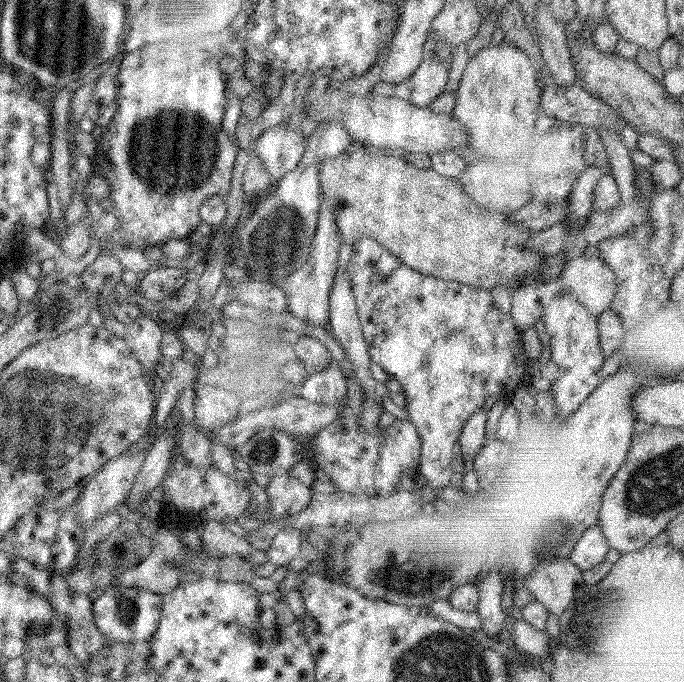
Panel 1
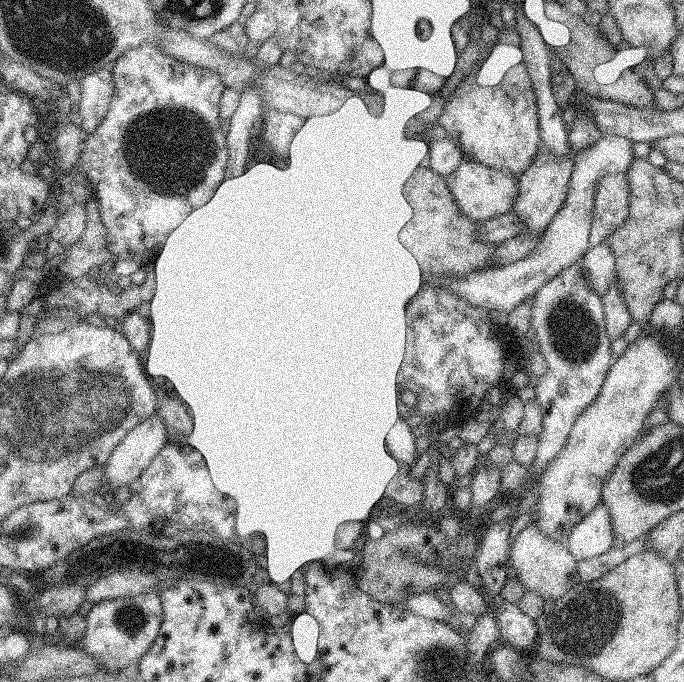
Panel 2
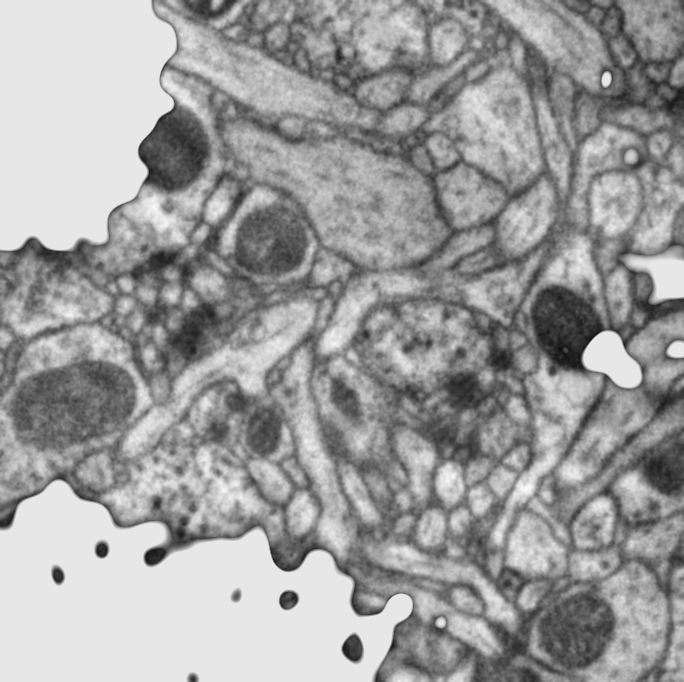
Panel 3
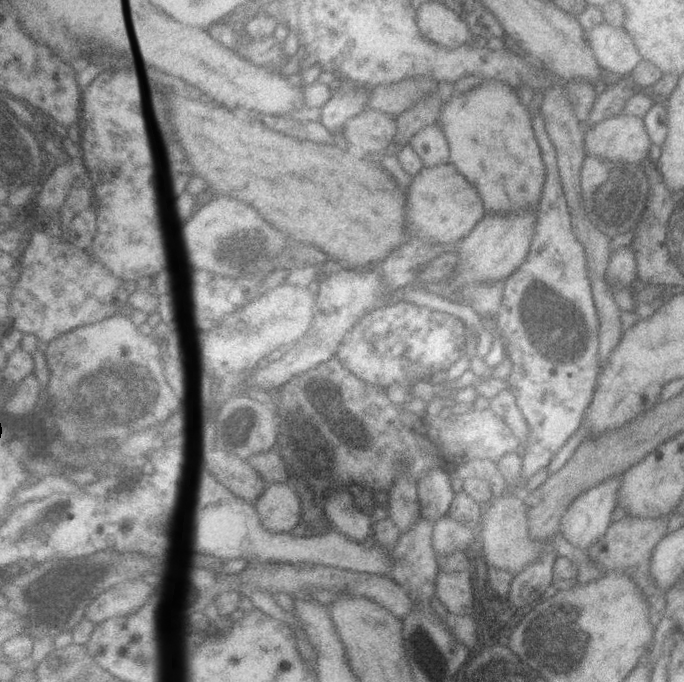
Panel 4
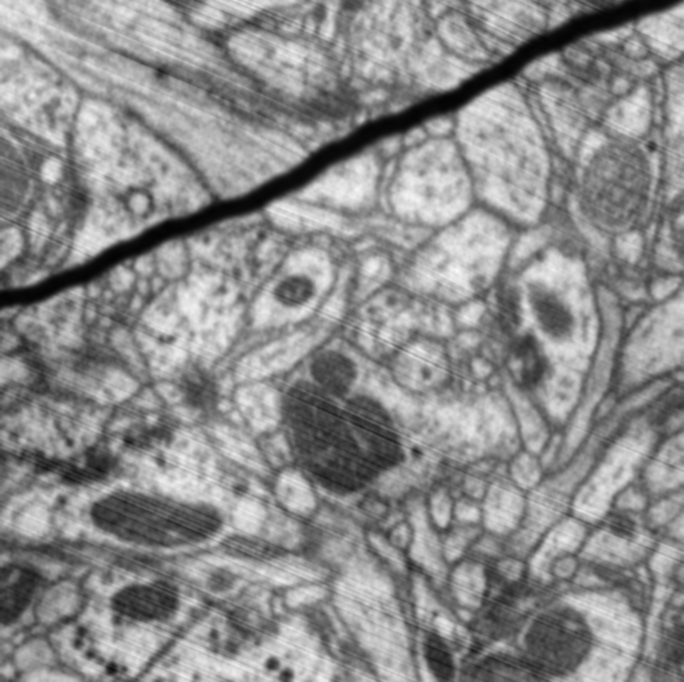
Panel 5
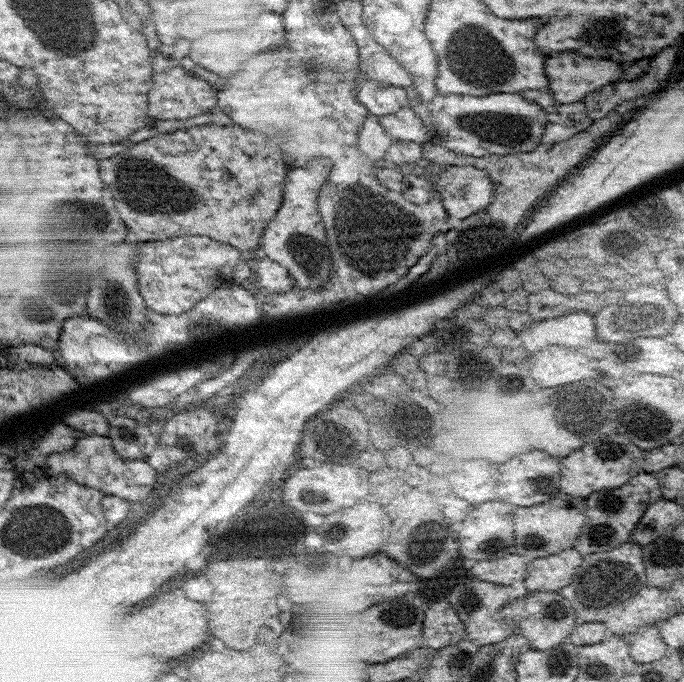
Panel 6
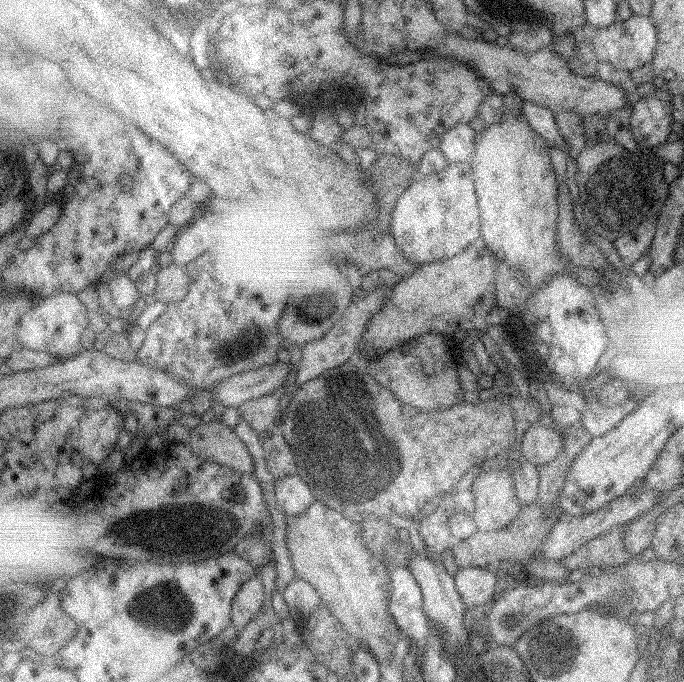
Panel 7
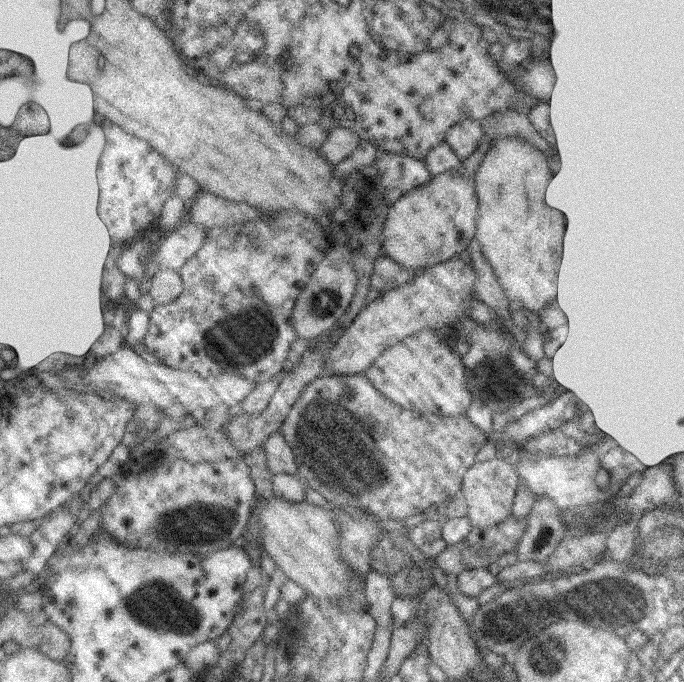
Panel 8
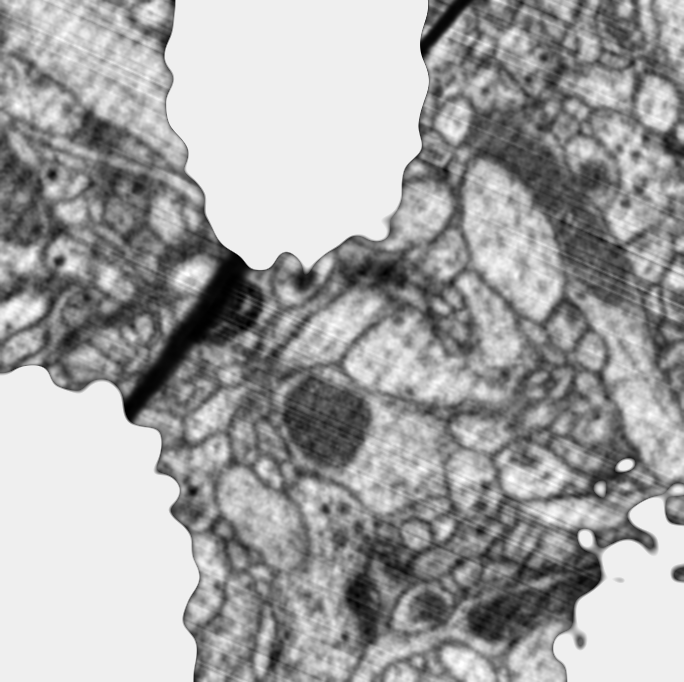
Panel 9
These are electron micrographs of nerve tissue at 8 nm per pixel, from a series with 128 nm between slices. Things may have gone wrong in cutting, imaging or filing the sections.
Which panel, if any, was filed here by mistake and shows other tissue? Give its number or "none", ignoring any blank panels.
6

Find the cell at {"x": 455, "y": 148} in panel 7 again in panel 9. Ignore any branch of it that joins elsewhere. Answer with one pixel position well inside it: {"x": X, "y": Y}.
{"x": 454, "y": 121}

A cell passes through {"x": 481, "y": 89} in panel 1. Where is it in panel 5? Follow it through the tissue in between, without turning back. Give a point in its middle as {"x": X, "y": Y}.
{"x": 503, "y": 145}

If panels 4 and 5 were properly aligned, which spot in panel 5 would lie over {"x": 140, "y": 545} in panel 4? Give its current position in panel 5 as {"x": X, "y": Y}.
{"x": 98, "y": 535}

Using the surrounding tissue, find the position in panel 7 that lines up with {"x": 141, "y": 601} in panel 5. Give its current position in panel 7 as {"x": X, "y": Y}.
{"x": 146, "y": 612}

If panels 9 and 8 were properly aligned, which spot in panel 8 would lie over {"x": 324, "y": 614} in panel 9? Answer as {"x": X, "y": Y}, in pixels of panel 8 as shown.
{"x": 332, "y": 620}

